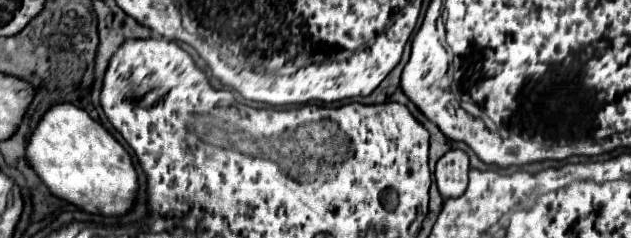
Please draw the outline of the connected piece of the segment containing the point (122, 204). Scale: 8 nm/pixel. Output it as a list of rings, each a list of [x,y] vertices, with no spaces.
[[[72,103],[52,105],[26,141],[26,161],[56,197],[88,213],[122,215],[136,197],[138,181],[126,149],[84,109]]]

